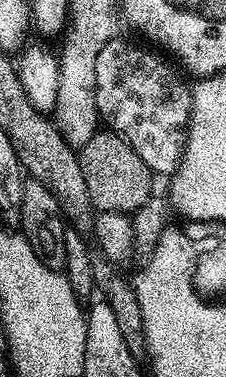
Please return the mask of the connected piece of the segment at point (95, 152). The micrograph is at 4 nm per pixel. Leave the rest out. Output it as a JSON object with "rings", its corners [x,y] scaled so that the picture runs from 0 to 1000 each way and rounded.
{"rings":[[[429,345],[341,408],[389,485],[398,541],[429,562],[513,560],[575,570],[677,515],[681,464],[597,395],[500,345]]]}

